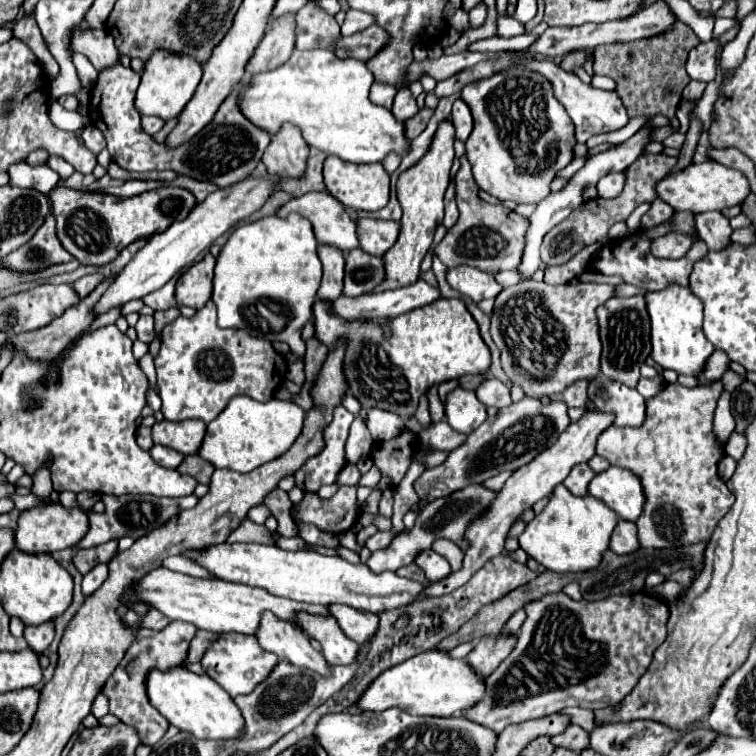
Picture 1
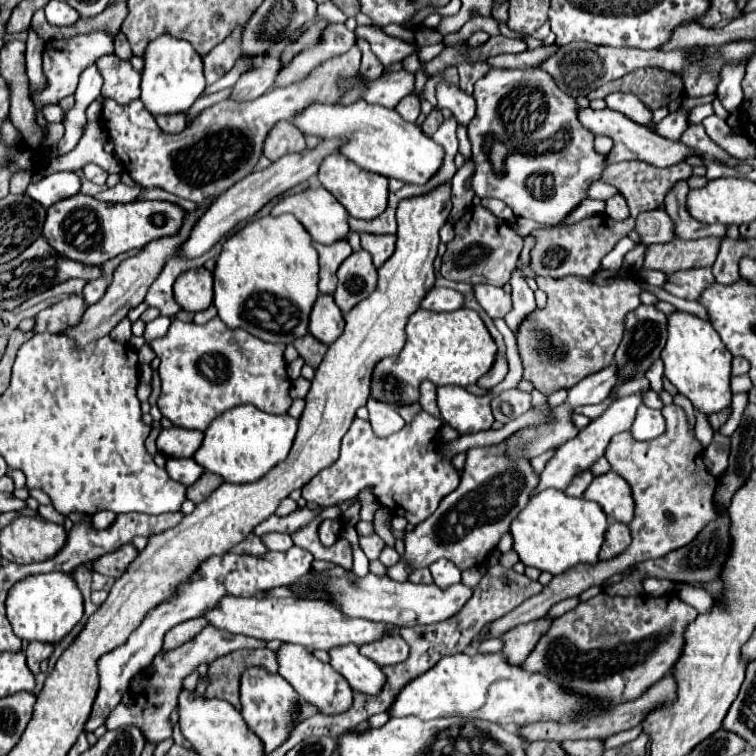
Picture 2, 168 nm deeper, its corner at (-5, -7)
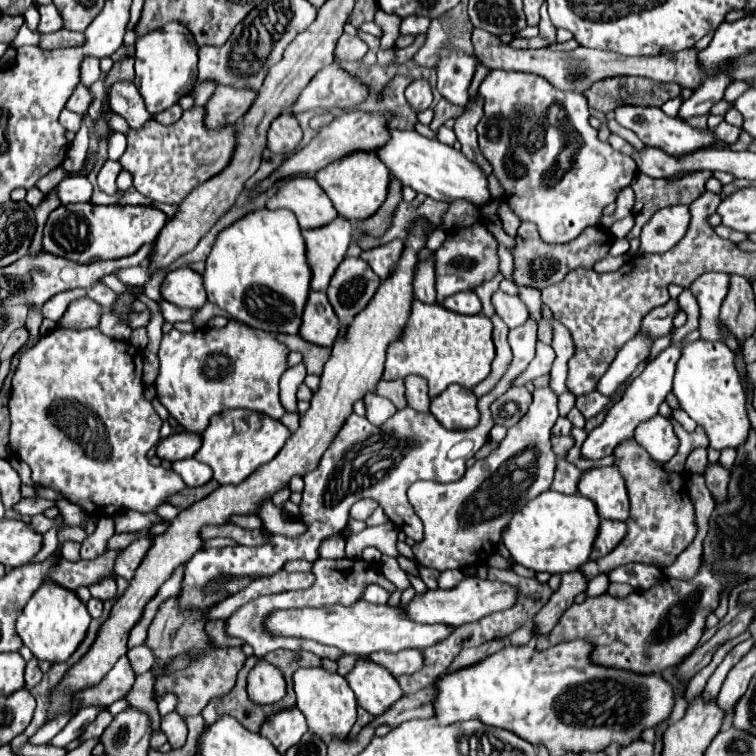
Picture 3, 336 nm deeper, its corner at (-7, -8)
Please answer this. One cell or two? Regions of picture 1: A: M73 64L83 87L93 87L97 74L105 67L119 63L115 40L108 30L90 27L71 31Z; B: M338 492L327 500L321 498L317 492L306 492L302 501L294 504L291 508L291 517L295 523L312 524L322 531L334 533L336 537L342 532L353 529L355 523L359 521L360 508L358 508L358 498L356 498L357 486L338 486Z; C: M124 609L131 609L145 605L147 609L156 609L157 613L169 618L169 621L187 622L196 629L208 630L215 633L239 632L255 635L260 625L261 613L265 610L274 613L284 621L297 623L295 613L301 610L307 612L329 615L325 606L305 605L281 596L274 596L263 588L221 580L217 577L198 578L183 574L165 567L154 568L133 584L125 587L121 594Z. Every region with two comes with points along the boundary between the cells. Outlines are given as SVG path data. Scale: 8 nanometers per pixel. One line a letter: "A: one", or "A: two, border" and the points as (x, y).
A: two, border (72, 53), (81, 53), (98, 71)
B: one
C: one

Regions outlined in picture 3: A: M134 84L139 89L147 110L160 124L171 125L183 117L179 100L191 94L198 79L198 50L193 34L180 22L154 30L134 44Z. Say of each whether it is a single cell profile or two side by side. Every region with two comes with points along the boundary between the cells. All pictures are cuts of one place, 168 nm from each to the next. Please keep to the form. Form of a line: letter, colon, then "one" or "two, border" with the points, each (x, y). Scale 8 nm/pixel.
A: two, border (177, 103), (170, 105), (153, 116)

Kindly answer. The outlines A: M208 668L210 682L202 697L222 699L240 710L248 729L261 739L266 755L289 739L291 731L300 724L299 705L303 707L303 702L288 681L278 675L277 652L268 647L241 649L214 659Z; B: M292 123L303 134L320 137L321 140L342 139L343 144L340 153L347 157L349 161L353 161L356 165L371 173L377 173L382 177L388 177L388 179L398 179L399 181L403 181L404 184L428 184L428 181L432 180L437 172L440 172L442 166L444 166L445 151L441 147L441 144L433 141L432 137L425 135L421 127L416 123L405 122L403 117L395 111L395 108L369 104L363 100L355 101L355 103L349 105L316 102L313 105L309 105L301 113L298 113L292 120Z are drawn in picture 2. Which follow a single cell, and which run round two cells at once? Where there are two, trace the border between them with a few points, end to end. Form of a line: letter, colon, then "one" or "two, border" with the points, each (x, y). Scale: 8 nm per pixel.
A: two, border (277, 673), (267, 671), (264, 668), (249, 667), (241, 675), (239, 681), (240, 710)
B: one

